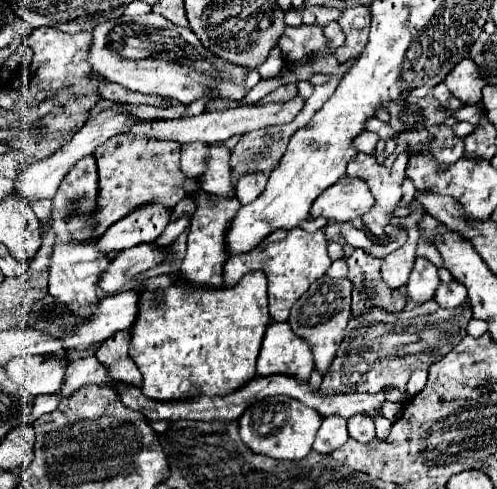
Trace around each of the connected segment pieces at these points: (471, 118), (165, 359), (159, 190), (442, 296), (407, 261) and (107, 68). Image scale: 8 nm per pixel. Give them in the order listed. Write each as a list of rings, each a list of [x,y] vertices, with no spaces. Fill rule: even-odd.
[[[469,104],[469,106],[463,106],[457,112],[453,112],[453,116],[455,116],[455,120],[465,120],[465,122],[471,122],[471,124],[479,124],[481,112],[475,104]]]
[[[261,270],[245,274],[231,288],[203,288],[179,276],[161,274],[147,278],[139,288],[137,318],[131,326],[129,356],[143,374],[141,392],[151,400],[183,400],[197,394],[217,396],[241,388],[255,376],[255,360],[261,348],[263,334],[271,324],[267,312],[267,278]]]
[[[117,134],[109,142],[103,142],[95,150],[99,168],[99,212],[97,212],[97,234],[101,236],[113,222],[127,216],[135,206],[161,202],[173,208],[181,198],[199,190],[197,180],[187,178],[179,170],[181,144],[165,142],[155,138],[135,140],[129,134]]]
[[[451,280],[449,284],[441,284],[437,288],[435,300],[439,302],[441,308],[457,308],[467,300],[467,288],[461,282]]]
[[[411,214],[407,218],[401,218],[401,224],[403,225],[396,223],[396,226],[406,228],[406,231],[409,232],[409,240],[399,250],[385,256],[383,266],[381,266],[381,276],[389,288],[401,288],[407,284],[409,272],[411,272],[413,262],[417,258],[417,254],[415,254],[415,246],[417,246],[417,238],[419,238],[417,216]]]
[[[151,12],[151,14],[147,14],[147,16],[127,16],[127,18],[121,16],[121,18],[117,18],[117,20],[107,20],[107,22],[97,24],[91,34],[93,34],[93,42],[91,42],[91,46],[89,46],[89,58],[87,58],[89,64],[91,64],[91,68],[93,68],[99,76],[103,76],[103,78],[107,78],[107,80],[111,80],[111,82],[117,82],[117,84],[121,84],[121,86],[127,88],[127,90],[141,92],[141,94],[169,96],[169,98],[173,98],[173,100],[177,100],[177,102],[181,102],[181,104],[191,104],[193,100],[197,100],[197,98],[199,98],[201,94],[205,94],[205,92],[209,92],[211,98],[215,98],[215,96],[227,96],[227,98],[231,98],[231,100],[241,100],[241,98],[247,94],[247,90],[245,90],[245,86],[243,86],[247,68],[235,66],[235,64],[231,64],[231,62],[225,62],[225,60],[217,58],[215,54],[211,54],[211,52],[199,42],[199,38],[195,36],[195,32],[193,32],[191,28],[177,28],[177,26],[173,26],[171,22],[167,22],[167,20],[165,20],[163,16],[159,16],[159,14],[153,14],[153,12]],[[147,34],[151,34],[151,38],[155,38],[155,36],[159,34],[161,44],[167,42],[167,46],[159,46],[159,50],[167,50],[167,54],[161,54],[161,52],[157,50],[157,46],[151,46],[151,44],[149,44],[151,56],[139,58],[139,60],[129,60],[129,58],[125,58],[123,46],[125,46],[125,44],[129,44],[129,46],[139,46],[139,44],[143,44],[143,42],[147,40]]]

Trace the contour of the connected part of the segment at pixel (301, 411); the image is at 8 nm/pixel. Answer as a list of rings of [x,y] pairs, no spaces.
[[[273,396],[267,398],[255,406],[249,406],[241,418],[241,440],[255,450],[257,454],[265,454],[271,458],[287,458],[287,460],[301,460],[311,452],[315,432],[321,426],[323,416],[309,406],[303,406],[303,402],[289,398],[289,396]]]

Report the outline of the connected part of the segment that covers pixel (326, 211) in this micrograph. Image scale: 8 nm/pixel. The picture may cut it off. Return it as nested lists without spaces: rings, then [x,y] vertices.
[[[345,174],[343,178],[339,178],[339,182],[335,182],[335,186],[329,186],[323,194],[319,194],[319,198],[313,202],[311,216],[349,222],[369,212],[373,204],[375,200],[367,188],[367,182]]]

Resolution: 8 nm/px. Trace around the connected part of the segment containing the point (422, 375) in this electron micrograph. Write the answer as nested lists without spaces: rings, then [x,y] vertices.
[[[415,370],[415,374],[411,374],[411,378],[407,382],[407,394],[411,396],[411,394],[421,392],[425,382],[427,382],[427,370]]]

